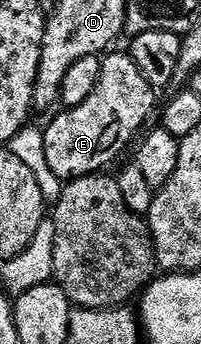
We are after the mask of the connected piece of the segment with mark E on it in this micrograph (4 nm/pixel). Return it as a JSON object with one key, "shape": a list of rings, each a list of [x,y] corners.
{"shape":[[[108,52],[102,58],[99,82],[94,91],[79,105],[64,108],[64,113],[48,127],[47,134],[43,137],[43,153],[47,156],[47,165],[62,179],[74,179],[87,173],[106,170],[106,165],[134,139],[135,132],[146,123],[147,116],[155,105],[156,90],[147,82],[134,59],[126,52],[115,52]]]}

